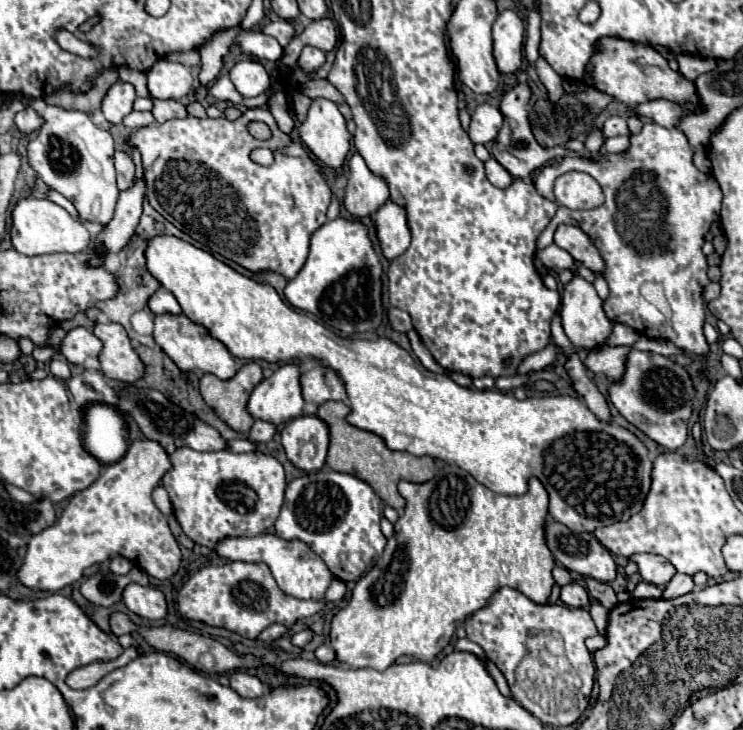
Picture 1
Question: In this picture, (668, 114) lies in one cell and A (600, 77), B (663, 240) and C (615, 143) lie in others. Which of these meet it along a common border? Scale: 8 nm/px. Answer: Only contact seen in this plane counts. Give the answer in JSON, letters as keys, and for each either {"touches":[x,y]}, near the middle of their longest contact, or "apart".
{"A":{"touches":[657,98]},"B":{"touches":[660,124]},"C":"apart"}

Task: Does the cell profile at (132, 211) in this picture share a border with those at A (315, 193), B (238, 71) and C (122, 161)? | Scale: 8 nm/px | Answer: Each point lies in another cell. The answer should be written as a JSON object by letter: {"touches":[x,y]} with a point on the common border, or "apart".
{"A":{"touches":[145,187]},"B":"apart","C":{"touches":[128,188]}}

